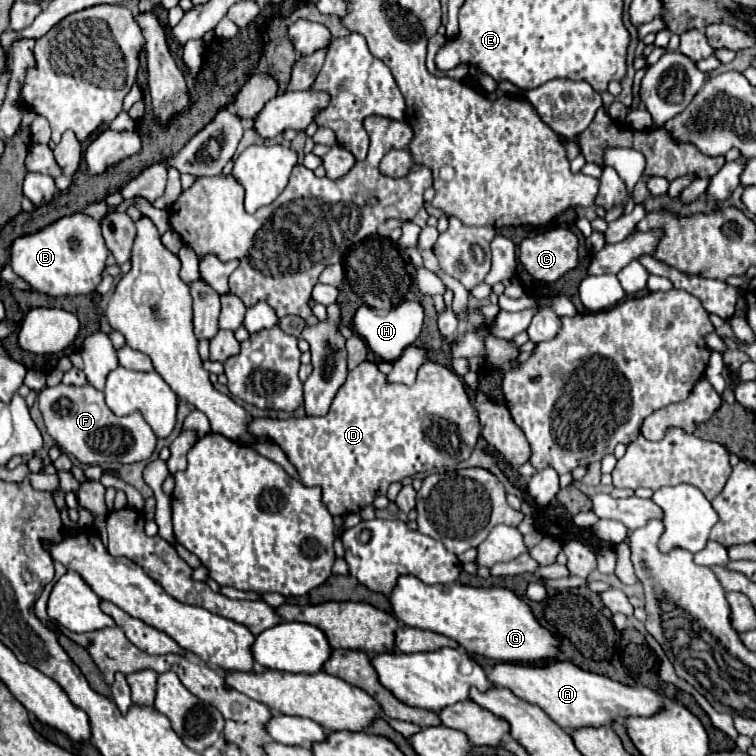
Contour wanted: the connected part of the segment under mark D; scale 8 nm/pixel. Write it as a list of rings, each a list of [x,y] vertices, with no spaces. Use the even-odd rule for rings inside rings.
[[[366,360],[349,371],[345,384],[335,394],[327,416],[289,420],[255,418],[253,424],[249,424],[249,430],[261,436],[273,436],[273,442],[281,446],[281,450],[289,456],[289,462],[297,468],[301,482],[305,486],[319,486],[325,508],[333,516],[345,516],[373,504],[379,490],[381,494],[387,494],[389,484],[401,482],[405,476],[465,462],[477,444],[479,420],[477,414],[473,414],[473,406],[461,378],[445,366],[425,362],[419,368],[415,384],[405,386],[389,384],[385,374],[377,370],[377,364]]]

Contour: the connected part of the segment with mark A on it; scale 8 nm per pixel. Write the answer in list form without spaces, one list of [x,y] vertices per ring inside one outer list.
[[[505,662],[497,664],[491,670],[489,680],[493,680],[495,686],[509,688],[517,698],[539,706],[553,722],[557,722],[567,732],[589,726],[611,726],[617,718],[625,720],[631,716],[653,716],[665,708],[663,696],[651,688],[625,686],[607,676],[585,672],[571,662],[549,662],[545,666]]]

